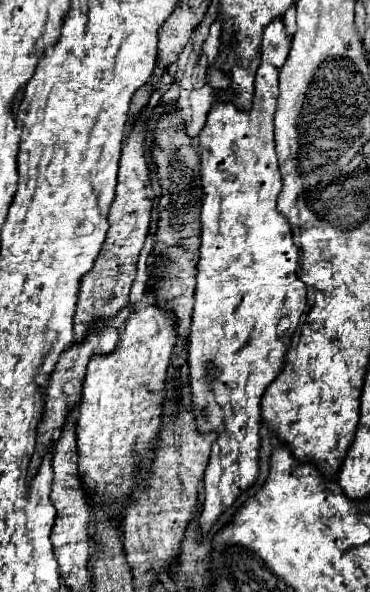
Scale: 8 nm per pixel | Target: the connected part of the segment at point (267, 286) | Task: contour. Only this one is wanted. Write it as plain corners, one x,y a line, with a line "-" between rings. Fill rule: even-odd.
283,20
271,22
263,34
261,64
255,78
251,112
241,112
231,102
213,100
207,124
199,134
201,184
205,200
201,208
201,258
197,266
197,290
187,364
197,430
201,430
201,434
219,434
217,442
213,442
209,470
205,472
205,502
199,516
199,526
203,534
209,534
217,518
239,498
243,490
253,486
259,476
259,402
265,388
279,376
289,348
289,340
281,340
277,336
277,324
285,316
291,318
293,324
299,322
301,314
307,308
305,284
297,276
299,248
293,244
293,234
287,218
277,210
281,174
273,140
273,116
279,96
279,70
285,64
289,50
291,40
285,36

